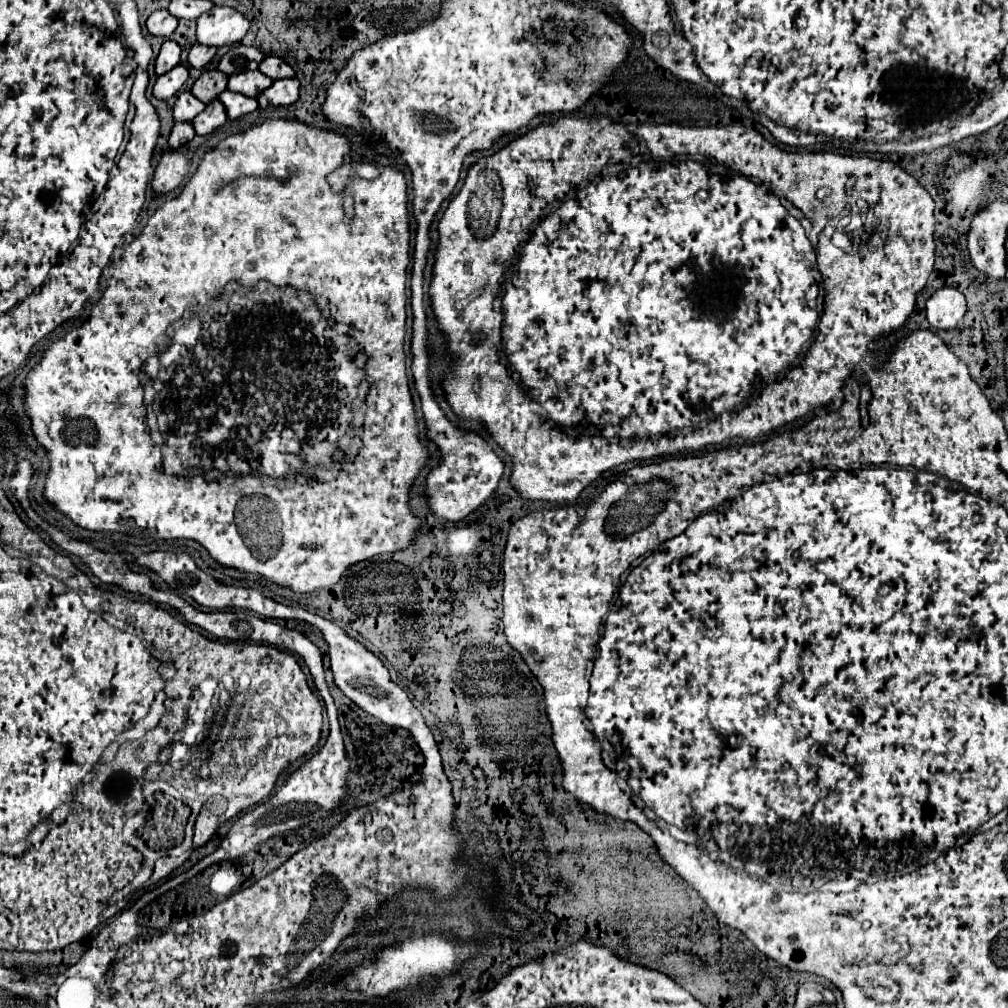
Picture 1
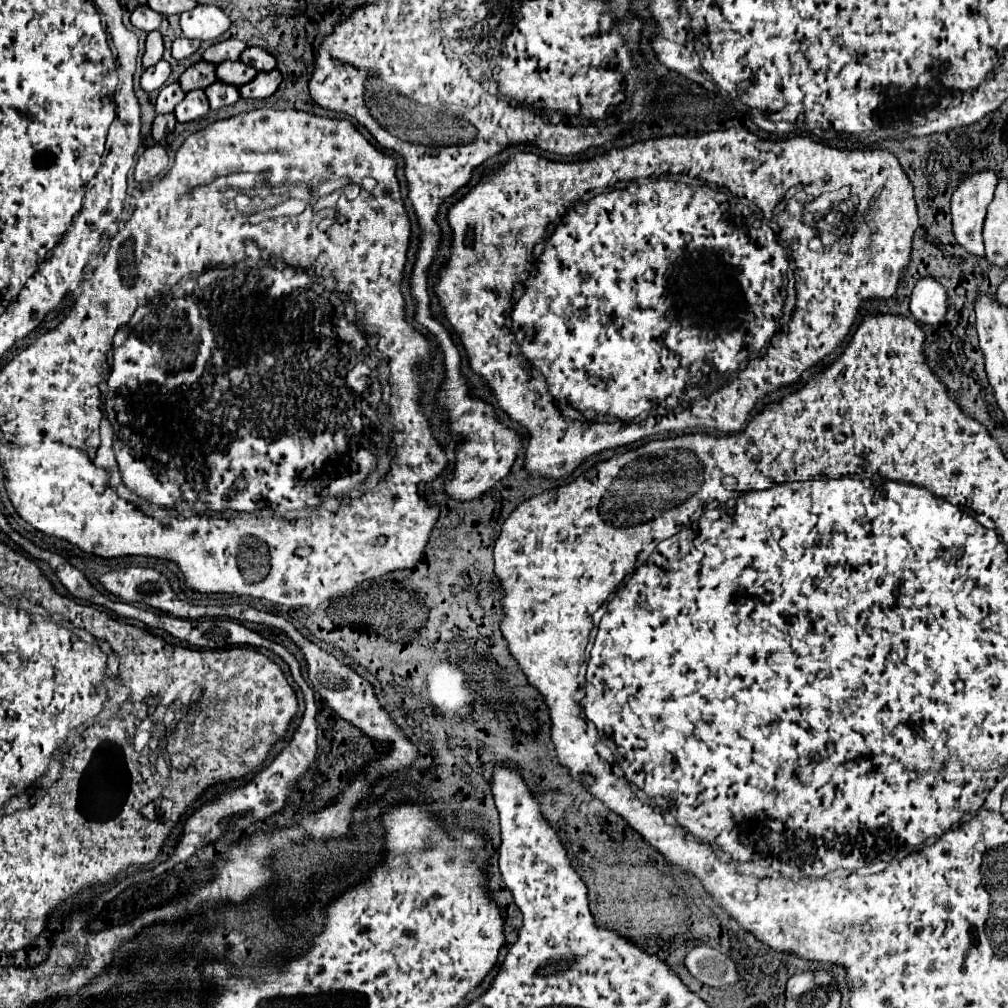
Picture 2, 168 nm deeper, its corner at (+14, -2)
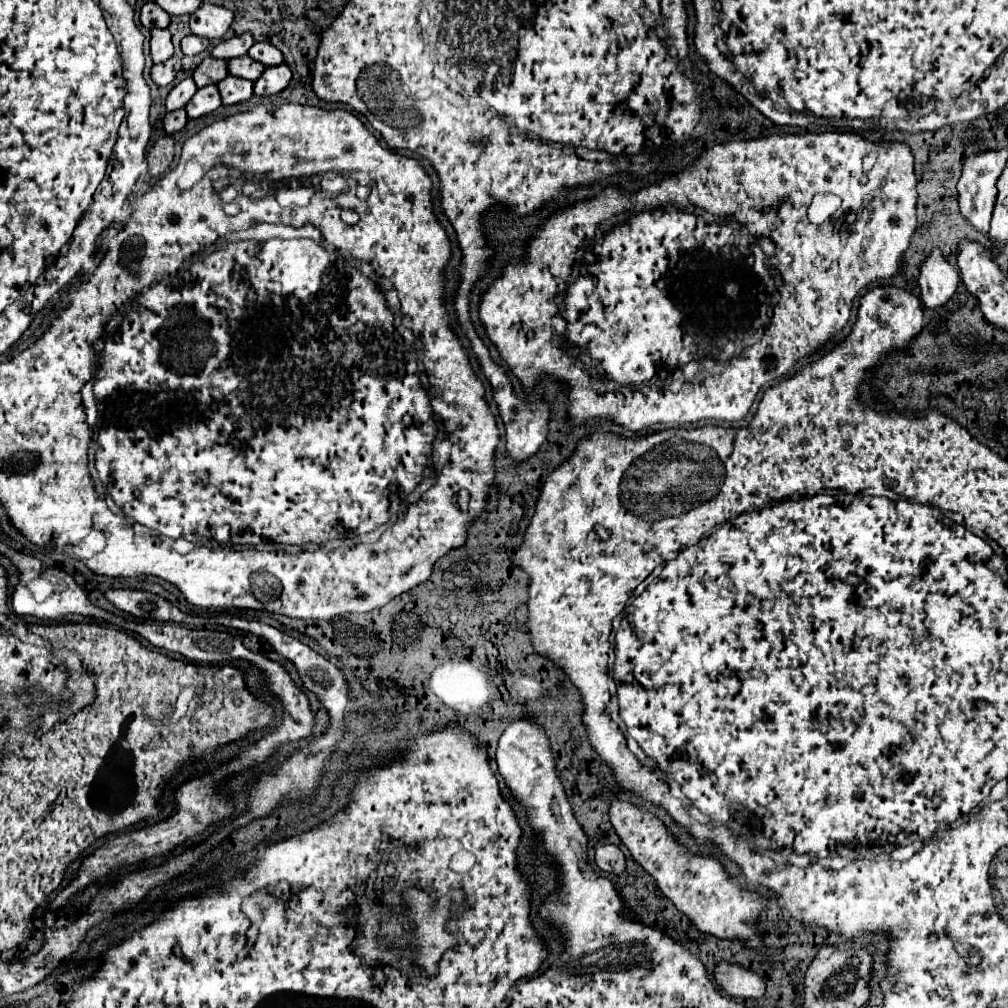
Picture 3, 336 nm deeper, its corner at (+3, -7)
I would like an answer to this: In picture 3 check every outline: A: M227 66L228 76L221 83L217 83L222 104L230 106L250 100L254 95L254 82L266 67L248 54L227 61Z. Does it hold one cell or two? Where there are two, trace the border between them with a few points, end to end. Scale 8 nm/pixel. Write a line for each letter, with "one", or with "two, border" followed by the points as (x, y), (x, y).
A: two, border (228, 74), (231, 73), (238, 77), (244, 77), (253, 83)

